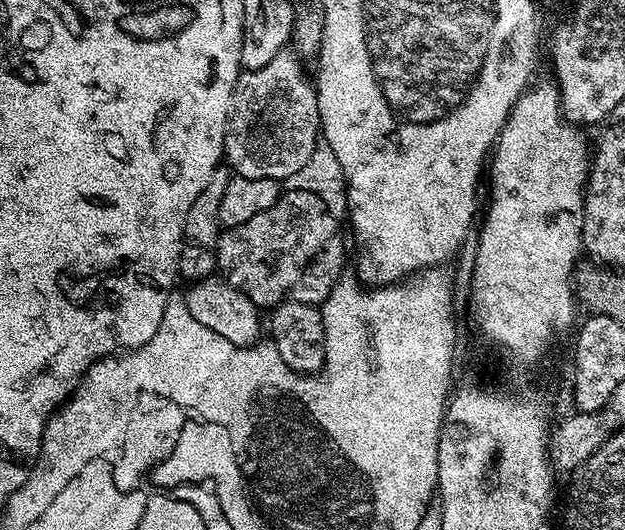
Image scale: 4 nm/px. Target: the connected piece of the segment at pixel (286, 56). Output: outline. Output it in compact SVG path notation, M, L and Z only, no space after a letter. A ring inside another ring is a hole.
M285 50L274 54L271 62L266 62L258 70L241 71L232 95L232 109L228 112L228 125L224 135L224 160L227 167L237 176L246 178L274 178L283 182L290 174L302 170L302 165L314 154L316 145L321 143L320 115L316 85L304 73L305 61L295 52Z

